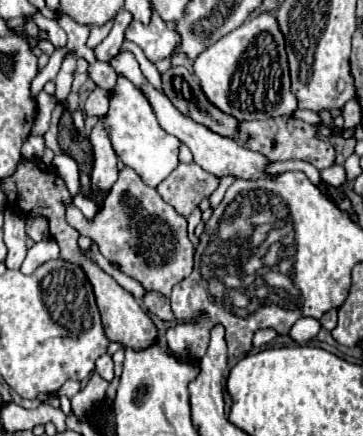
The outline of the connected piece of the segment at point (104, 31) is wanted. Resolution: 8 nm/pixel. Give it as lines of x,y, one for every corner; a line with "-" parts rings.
113,19
111,21
107,21
103,27
91,27
91,35
89,35
89,47
93,49
95,45
99,45
107,35
109,35
109,31
111,31
111,27
113,27

